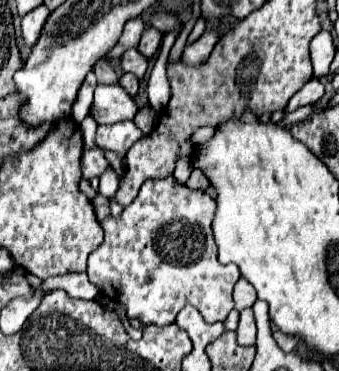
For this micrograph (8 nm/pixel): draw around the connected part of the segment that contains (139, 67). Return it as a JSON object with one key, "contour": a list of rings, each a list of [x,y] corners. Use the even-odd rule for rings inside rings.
{"contour":[[[126,50],[126,54],[122,56],[122,68],[124,72],[132,72],[136,74],[138,78],[142,78],[146,74],[146,68],[148,68],[148,60],[146,56],[142,56],[138,50]]]}

